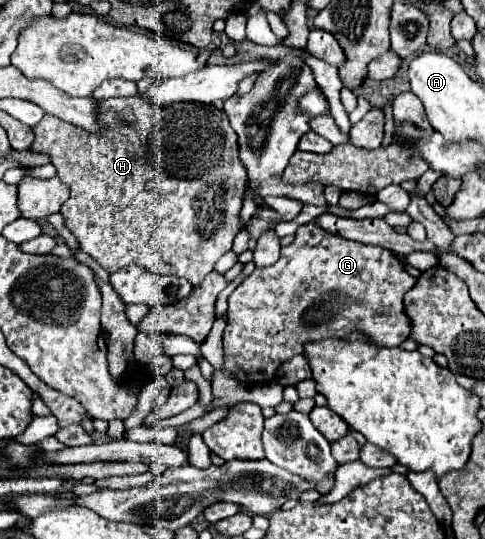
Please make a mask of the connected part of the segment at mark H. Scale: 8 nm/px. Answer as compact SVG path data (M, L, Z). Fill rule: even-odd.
M135 94L129 98L107 98L107 100L95 100L97 102L97 122L101 122L105 128L101 132L85 132L83 128L77 128L69 122L63 122L55 116L45 116L35 128L35 140L29 146L29 152L35 154L47 154L49 162L57 168L57 176L71 186L71 198L61 206L61 214L65 218L65 226L77 236L81 248L109 273L116 272L131 264L136 264L155 272L155 274L175 274L187 278L193 286L201 284L203 278L213 270L213 264L231 250L233 238L243 230L243 222L239 218L243 196L247 190L247 170L243 162L239 160L239 144L237 134L229 126L227 114L221 108L215 108L213 104L203 102L181 102L171 106L157 106L143 94Z

